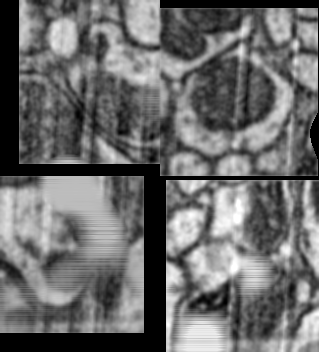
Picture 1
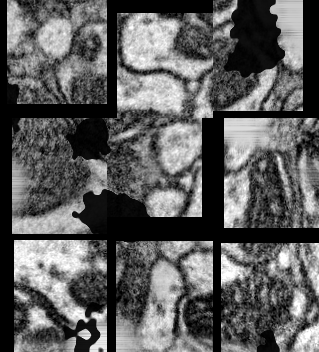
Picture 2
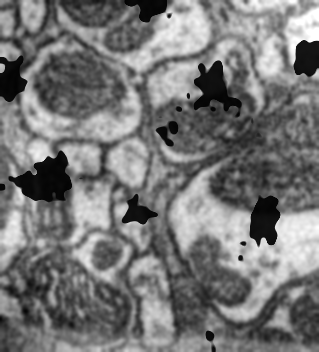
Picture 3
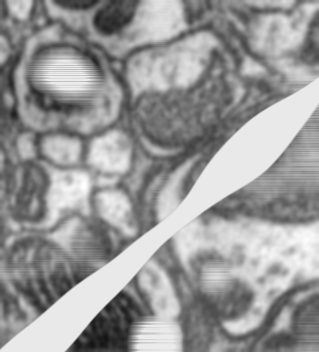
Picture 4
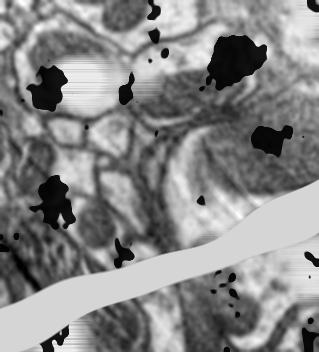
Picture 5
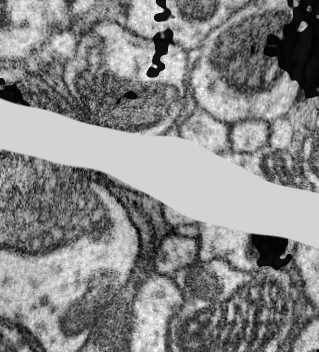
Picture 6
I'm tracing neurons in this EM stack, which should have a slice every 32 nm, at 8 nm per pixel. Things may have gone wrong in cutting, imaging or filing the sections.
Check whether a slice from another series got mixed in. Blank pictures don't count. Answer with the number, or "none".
none

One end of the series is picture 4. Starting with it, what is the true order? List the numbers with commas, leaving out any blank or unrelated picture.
4, 6, 5, 3, 1, 2

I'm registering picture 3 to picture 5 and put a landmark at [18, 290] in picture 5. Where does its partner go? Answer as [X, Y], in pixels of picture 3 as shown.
[27, 305]

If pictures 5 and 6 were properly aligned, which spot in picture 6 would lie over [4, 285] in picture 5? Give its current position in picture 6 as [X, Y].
[296, 342]

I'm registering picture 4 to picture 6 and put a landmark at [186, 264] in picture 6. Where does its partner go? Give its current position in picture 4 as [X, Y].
[108, 223]

